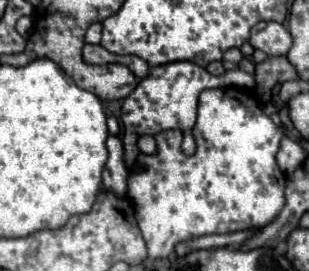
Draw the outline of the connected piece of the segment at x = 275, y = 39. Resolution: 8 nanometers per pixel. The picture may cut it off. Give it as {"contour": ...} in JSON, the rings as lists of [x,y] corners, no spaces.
{"contour":[[[260,21],[260,25],[250,37],[250,43],[266,55],[286,55],[292,47],[292,37],[282,23]]]}

